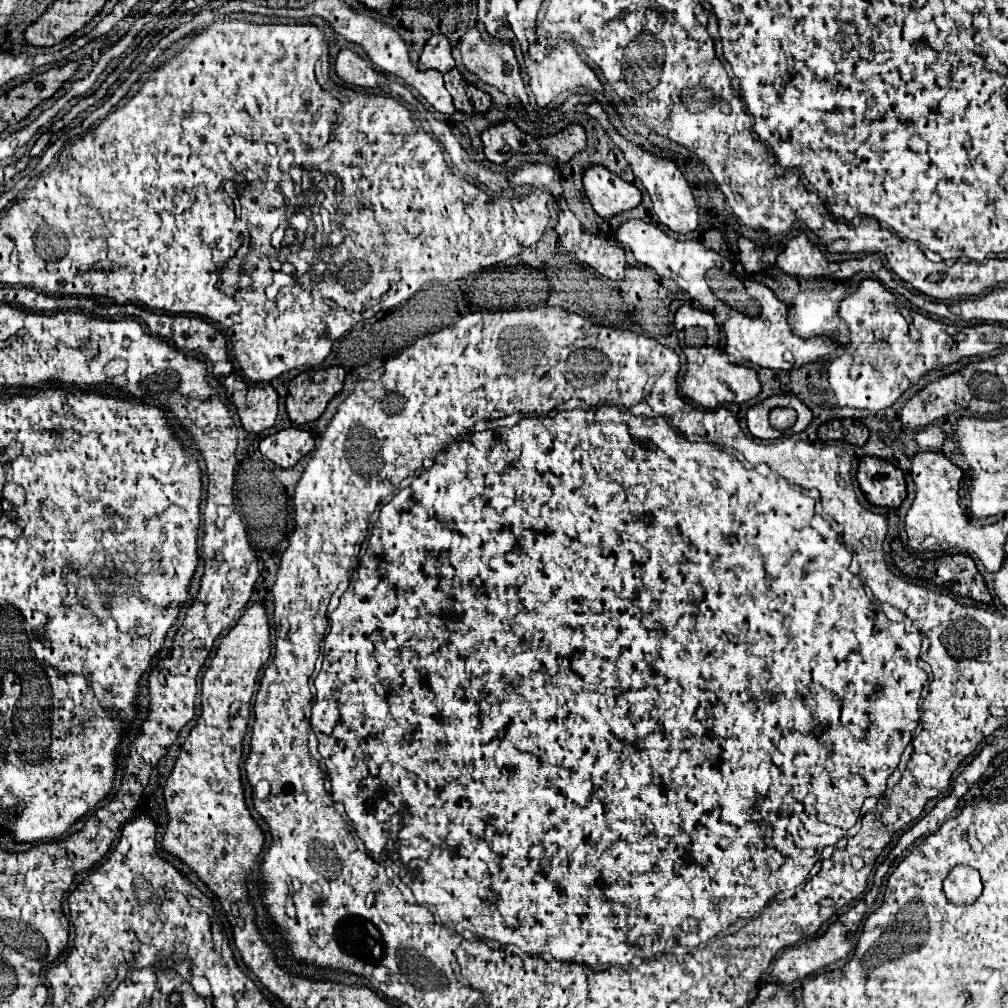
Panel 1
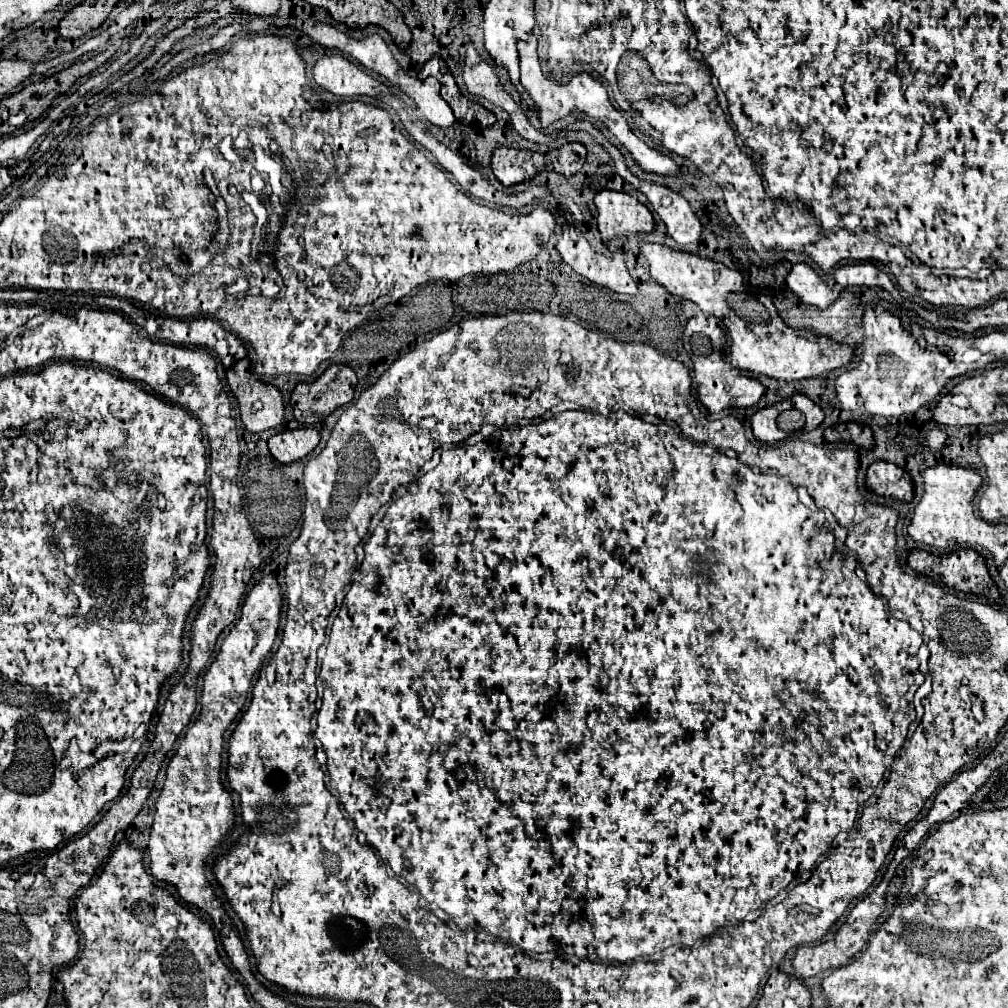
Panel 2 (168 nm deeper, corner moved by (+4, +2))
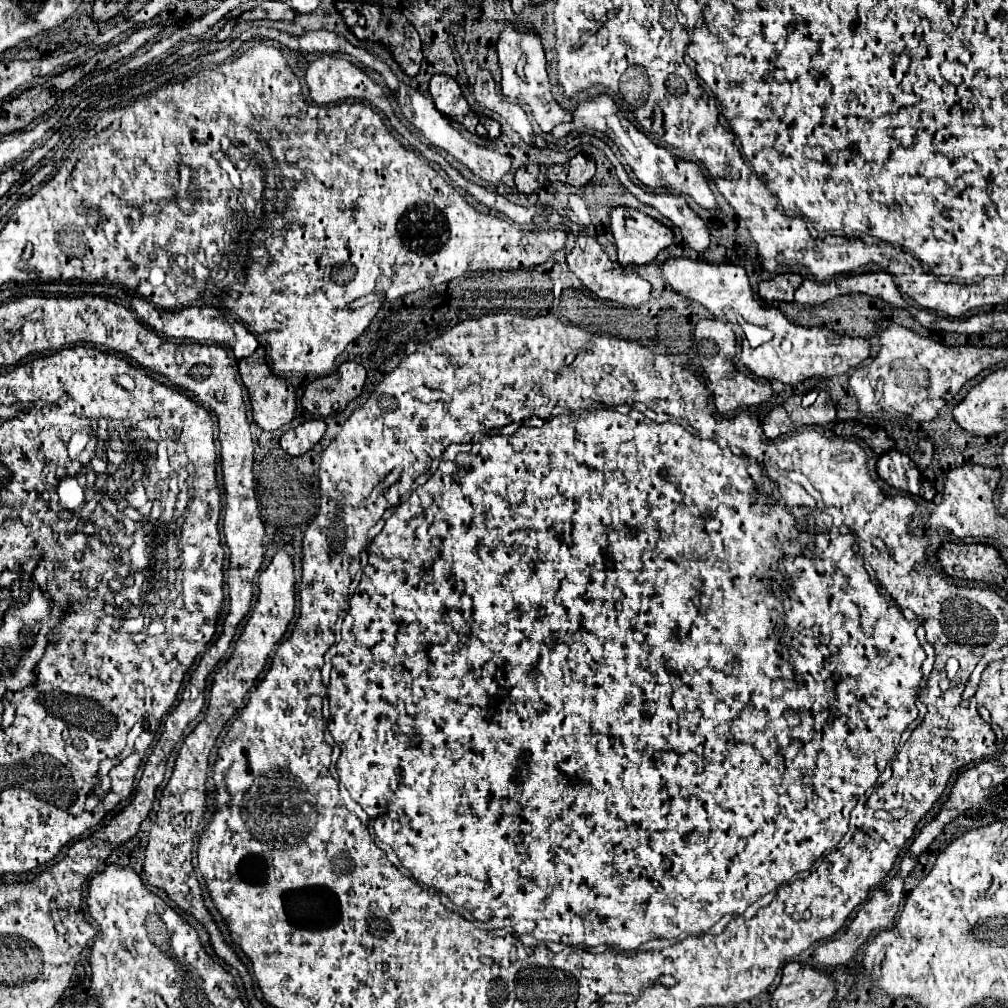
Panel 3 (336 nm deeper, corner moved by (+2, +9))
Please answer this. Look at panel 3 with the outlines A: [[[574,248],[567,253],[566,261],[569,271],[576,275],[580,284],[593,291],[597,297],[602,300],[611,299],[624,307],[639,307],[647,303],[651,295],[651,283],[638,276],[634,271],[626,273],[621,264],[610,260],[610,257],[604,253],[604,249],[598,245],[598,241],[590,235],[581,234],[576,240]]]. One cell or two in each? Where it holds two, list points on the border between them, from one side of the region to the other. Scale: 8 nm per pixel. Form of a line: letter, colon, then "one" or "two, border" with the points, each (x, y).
A: one

